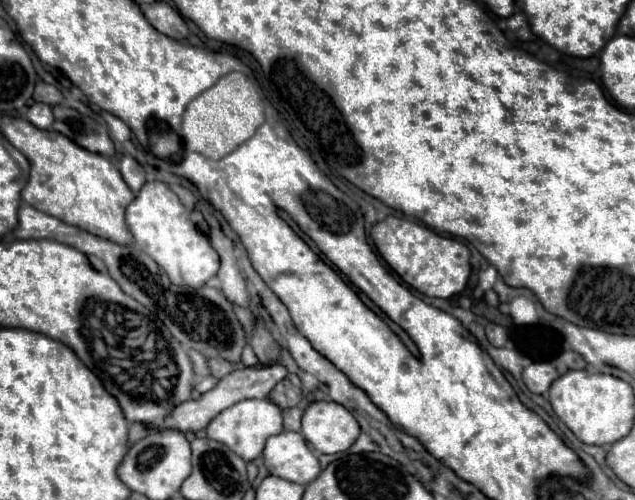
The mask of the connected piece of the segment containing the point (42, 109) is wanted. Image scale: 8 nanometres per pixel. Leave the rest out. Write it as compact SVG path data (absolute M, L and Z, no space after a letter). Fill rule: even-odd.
M35 103L27 111L27 121L31 121L39 129L49 129L53 125L53 113L51 107L45 103Z

